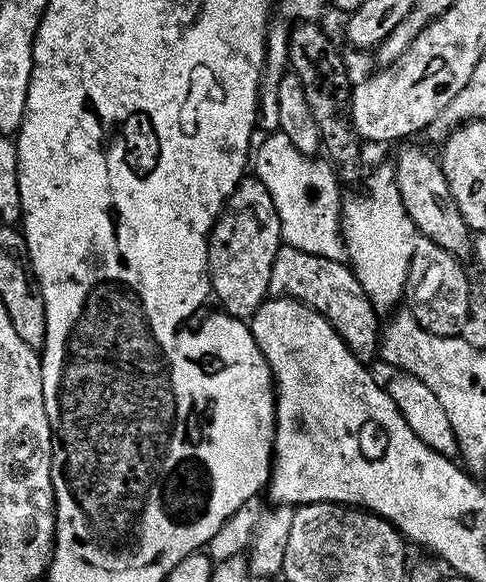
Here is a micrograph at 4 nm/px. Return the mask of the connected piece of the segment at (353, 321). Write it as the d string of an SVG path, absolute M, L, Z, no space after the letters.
M283 247L271 271L269 292L273 297L288 297L300 301L302 305L323 315L323 319L331 323L331 327L361 362L369 363L372 357L378 356L383 323L377 319L378 309L371 303L357 274L348 264L323 259L319 255L307 255L307 251Z

